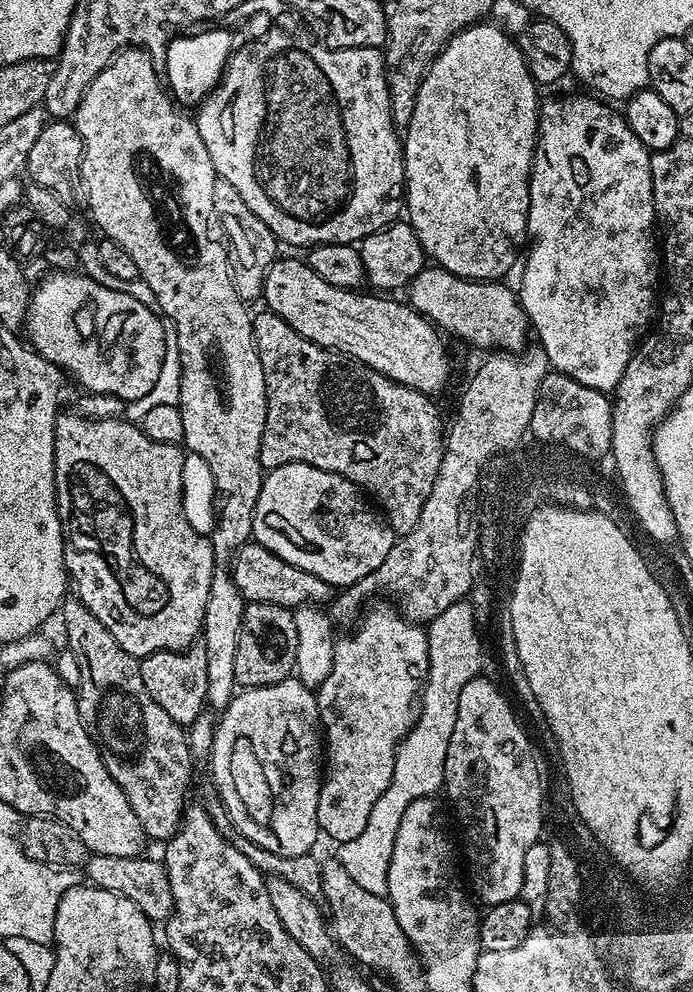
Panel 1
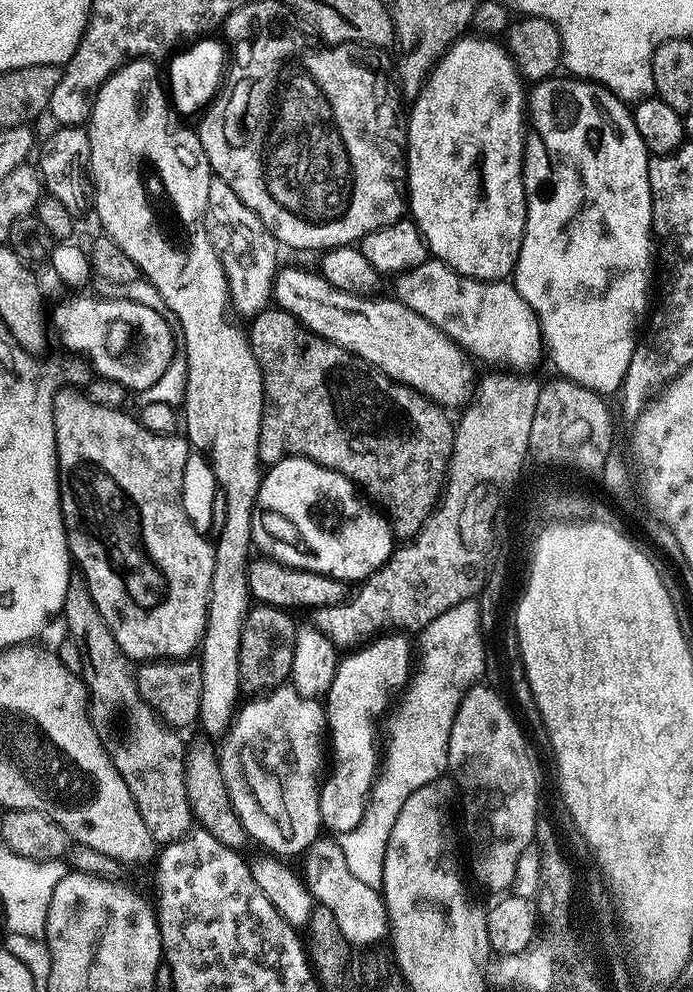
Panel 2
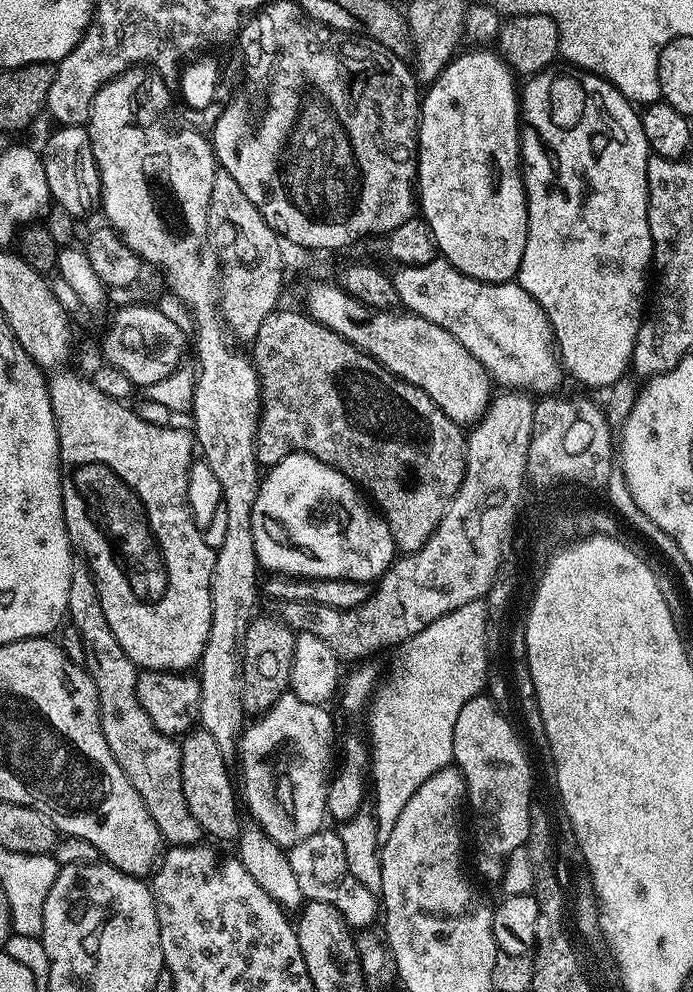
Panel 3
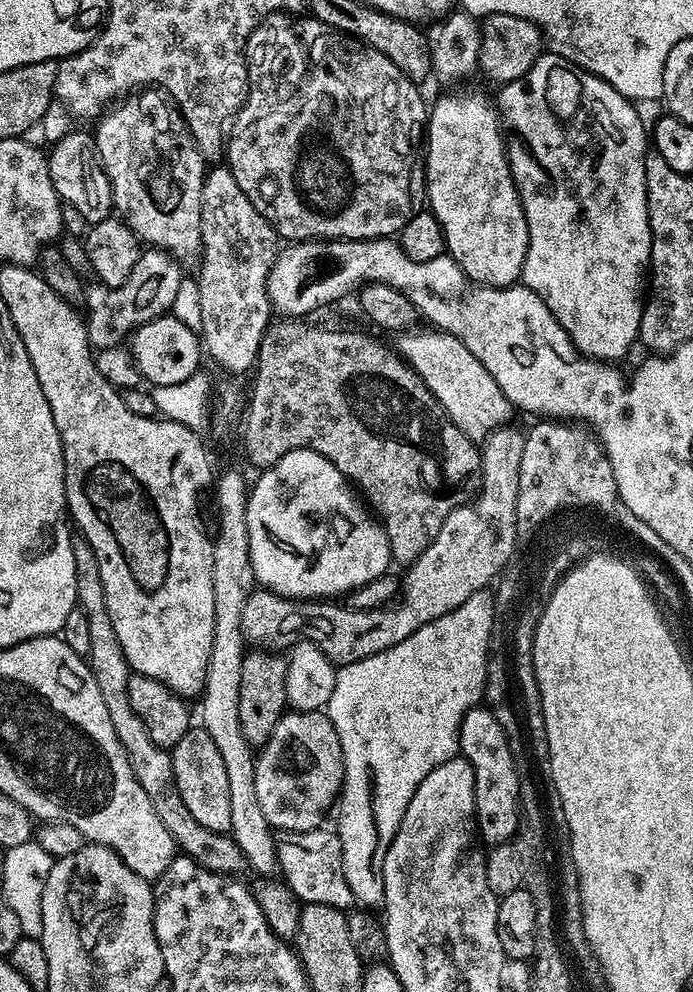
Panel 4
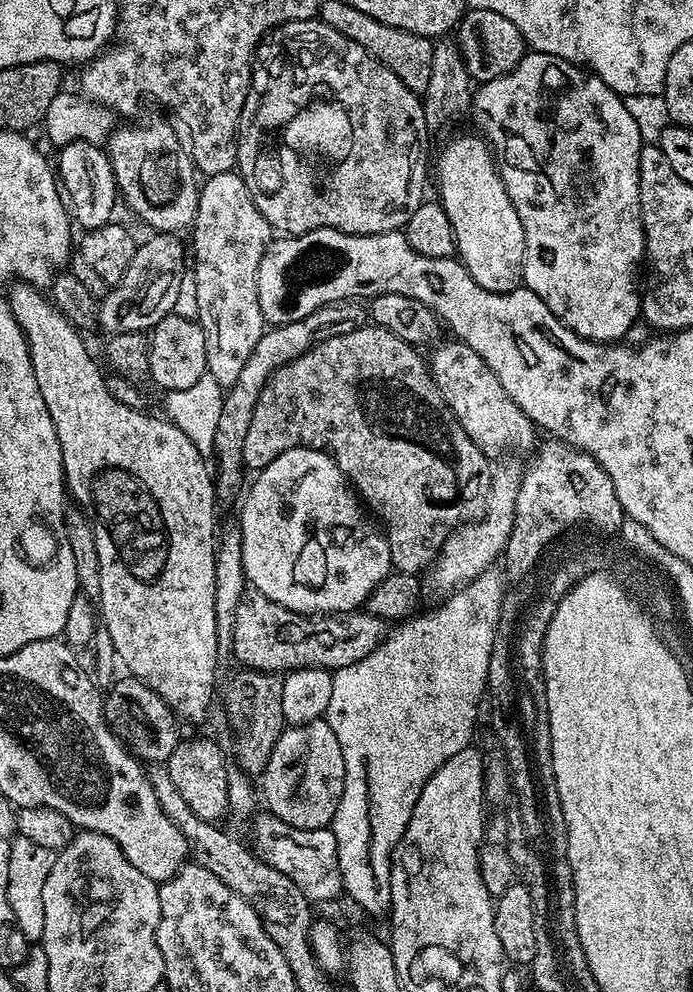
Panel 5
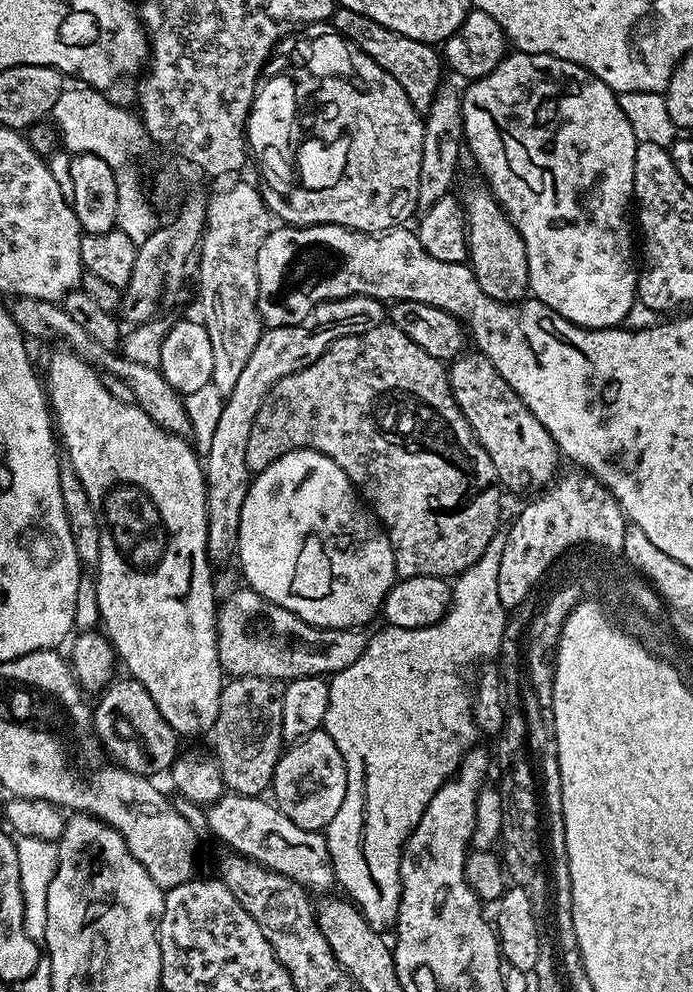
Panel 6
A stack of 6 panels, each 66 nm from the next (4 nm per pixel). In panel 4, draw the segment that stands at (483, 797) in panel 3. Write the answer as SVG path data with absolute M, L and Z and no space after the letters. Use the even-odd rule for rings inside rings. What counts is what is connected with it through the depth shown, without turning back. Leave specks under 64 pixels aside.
M477 706L472 708L462 720L460 727L460 752L474 766L474 806L476 807L476 826L478 836L484 840L488 846L509 843L516 836L520 827L521 801L520 793L522 780L520 772L516 769L517 753L510 748L510 742L498 724L494 714L487 706Z

